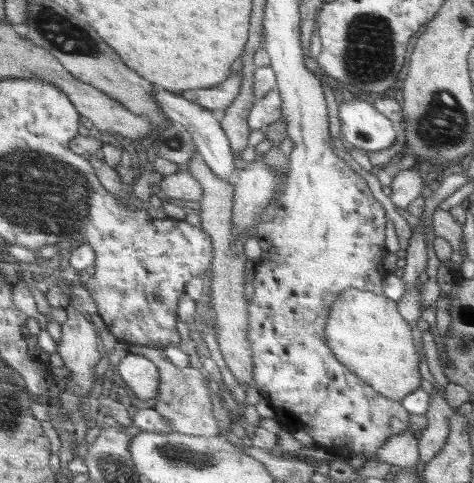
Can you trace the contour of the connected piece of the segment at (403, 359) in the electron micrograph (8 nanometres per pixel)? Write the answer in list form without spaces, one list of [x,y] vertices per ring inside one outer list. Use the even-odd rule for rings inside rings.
[[[357,289],[343,291],[337,297],[336,302],[332,304],[332,310],[330,310],[330,316],[326,322],[326,335],[328,336],[328,345],[339,361],[364,379],[369,386],[373,387],[373,390],[385,395],[385,398],[401,401],[408,394],[420,388],[421,382],[425,382],[425,370],[421,370],[421,366],[425,366],[425,353],[423,358],[418,355],[413,342],[411,327],[399,314],[395,301],[383,294],[377,295]]]

